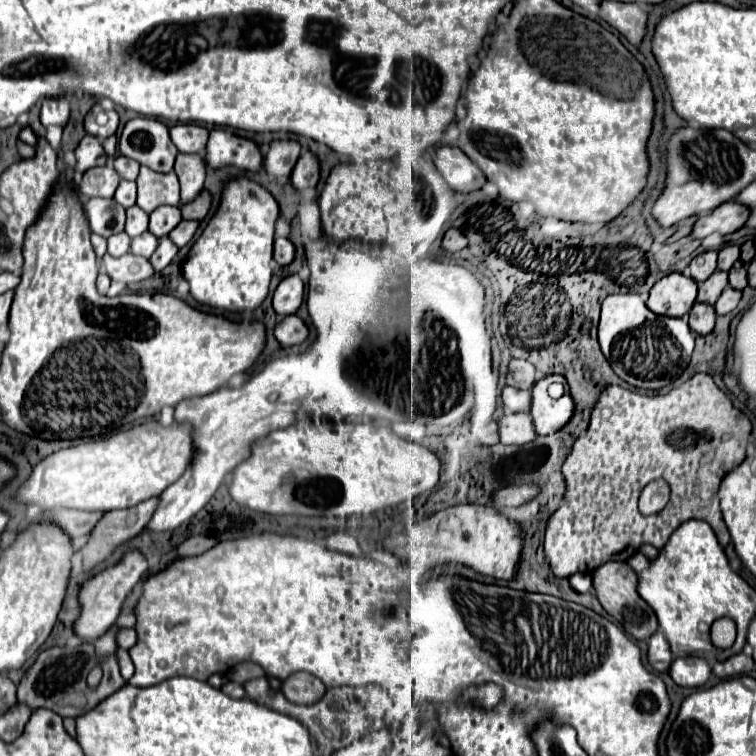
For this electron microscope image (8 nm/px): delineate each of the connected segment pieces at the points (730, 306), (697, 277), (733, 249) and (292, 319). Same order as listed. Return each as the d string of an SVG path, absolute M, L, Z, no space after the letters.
M731 286L729 288L725 288L723 290L723 294L721 294L721 298L717 300L717 304L715 304L715 310L717 310L717 314L719 316L723 316L723 314L729 314L731 310L735 310L737 308L737 304L739 304L739 300L741 300L741 292L739 290L733 290Z
M703 252L695 256L689 264L689 272L695 282L705 282L715 270L717 270L717 252Z
M727 246L727 248L723 248L719 252L719 270L729 272L733 268L733 264L739 260L739 256L741 256L739 246Z
M287 316L275 328L275 338L281 342L283 348L297 346L297 344L305 342L307 336L309 336L309 328L307 328L307 324L299 316Z

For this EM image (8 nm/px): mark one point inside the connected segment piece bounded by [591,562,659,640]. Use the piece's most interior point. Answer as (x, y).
(616, 584)

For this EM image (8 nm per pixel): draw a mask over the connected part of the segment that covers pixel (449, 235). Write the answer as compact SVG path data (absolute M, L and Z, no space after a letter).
M449 228L445 232L445 238L443 238L443 248L447 252L459 252L467 246L467 238L465 234L459 230L459 228Z

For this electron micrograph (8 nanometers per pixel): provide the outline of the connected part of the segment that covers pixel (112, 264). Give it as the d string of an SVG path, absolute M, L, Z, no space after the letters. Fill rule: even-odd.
M127 252L119 258L113 258L113 256L105 254L101 262L103 262L109 278L117 280L117 282L123 282L123 284L141 282L141 280L153 276L153 266L149 266L149 260L145 260L141 256L135 256L131 252Z

